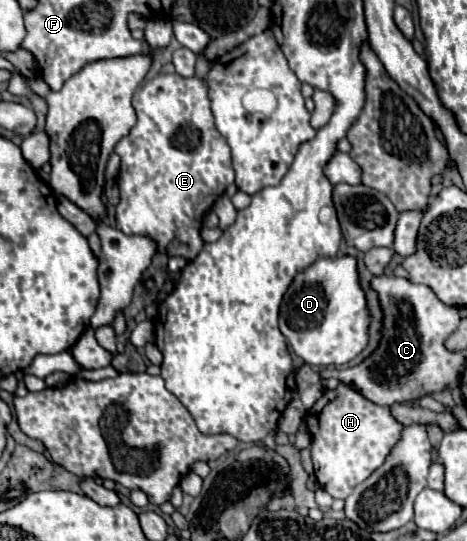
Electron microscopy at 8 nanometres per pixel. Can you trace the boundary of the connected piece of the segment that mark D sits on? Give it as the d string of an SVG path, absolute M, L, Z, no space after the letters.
M320 257L300 271L280 305L280 331L294 353L312 367L346 365L368 345L370 309L360 285L356 257Z

